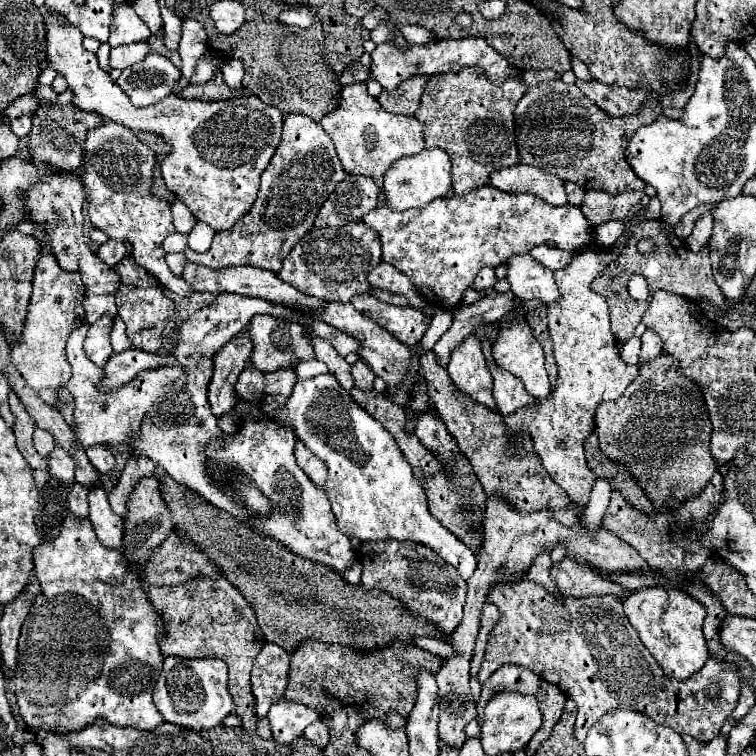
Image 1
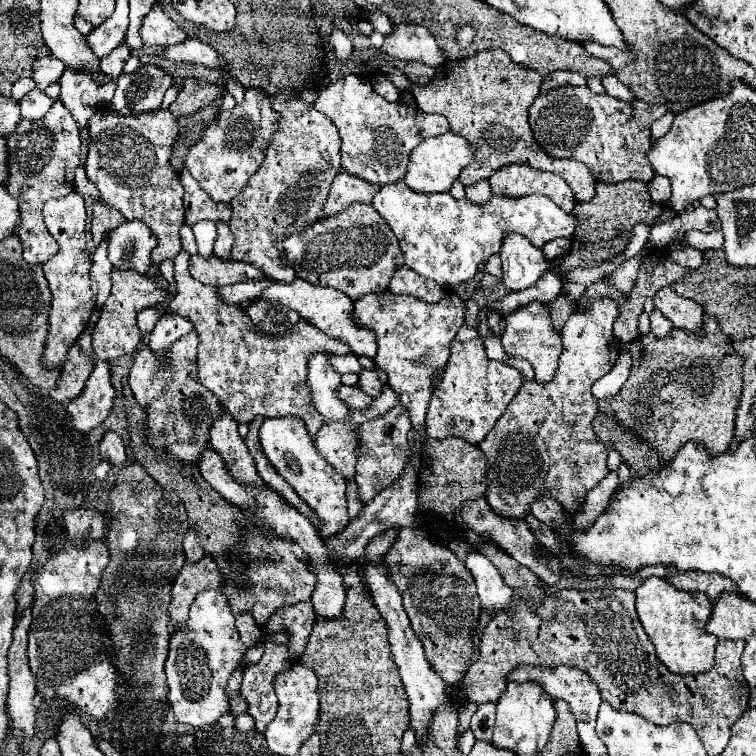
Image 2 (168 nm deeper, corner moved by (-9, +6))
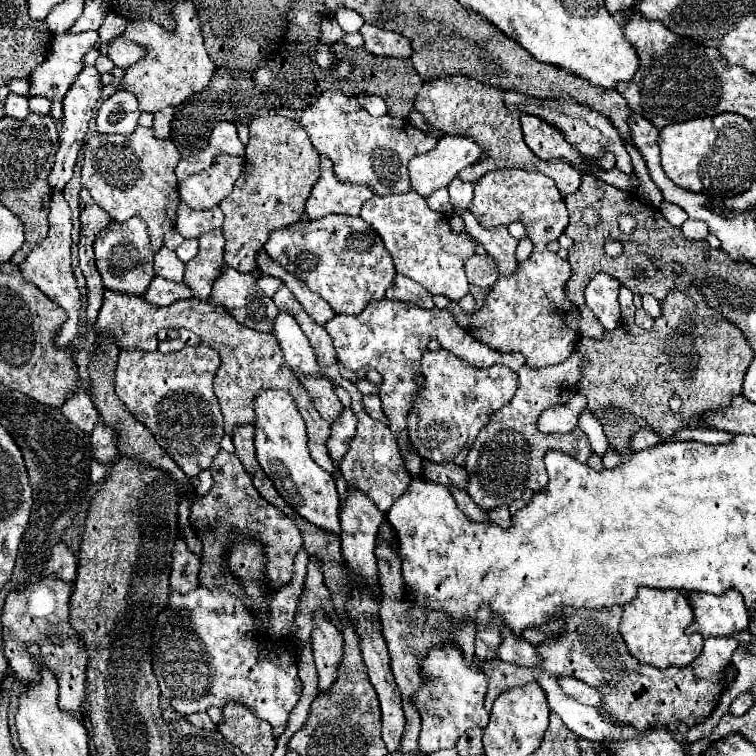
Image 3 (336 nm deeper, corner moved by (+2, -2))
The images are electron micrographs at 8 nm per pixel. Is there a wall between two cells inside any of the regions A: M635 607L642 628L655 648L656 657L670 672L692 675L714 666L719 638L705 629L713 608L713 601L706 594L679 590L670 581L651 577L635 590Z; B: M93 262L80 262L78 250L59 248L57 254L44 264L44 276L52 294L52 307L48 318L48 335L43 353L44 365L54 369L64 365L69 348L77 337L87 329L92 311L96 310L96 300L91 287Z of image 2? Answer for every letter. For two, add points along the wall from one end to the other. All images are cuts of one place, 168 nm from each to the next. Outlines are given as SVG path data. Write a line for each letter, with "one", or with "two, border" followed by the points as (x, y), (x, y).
A: one
B: one

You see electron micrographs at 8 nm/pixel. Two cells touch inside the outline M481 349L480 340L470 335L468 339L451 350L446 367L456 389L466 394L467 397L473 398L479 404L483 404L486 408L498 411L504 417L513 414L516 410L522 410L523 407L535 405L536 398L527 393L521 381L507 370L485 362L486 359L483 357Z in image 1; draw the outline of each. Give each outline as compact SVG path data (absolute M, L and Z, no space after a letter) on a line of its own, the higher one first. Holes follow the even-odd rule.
M470 335L451 350L446 367L456 389L486 408L497 411L492 396L494 380L481 349L480 340Z
M488 365L494 380L492 396L496 408L501 416L507 417L523 407L533 406L537 403L533 395L527 393L521 381L507 370L495 365Z

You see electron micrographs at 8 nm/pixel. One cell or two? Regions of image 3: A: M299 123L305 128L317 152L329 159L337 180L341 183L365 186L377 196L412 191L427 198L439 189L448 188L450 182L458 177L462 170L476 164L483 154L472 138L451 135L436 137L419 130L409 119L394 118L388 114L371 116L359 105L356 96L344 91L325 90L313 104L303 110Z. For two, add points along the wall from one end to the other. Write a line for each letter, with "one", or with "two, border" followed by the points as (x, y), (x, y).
A: two, border (438, 137), (432, 148), (415, 155), (407, 163), (411, 190)

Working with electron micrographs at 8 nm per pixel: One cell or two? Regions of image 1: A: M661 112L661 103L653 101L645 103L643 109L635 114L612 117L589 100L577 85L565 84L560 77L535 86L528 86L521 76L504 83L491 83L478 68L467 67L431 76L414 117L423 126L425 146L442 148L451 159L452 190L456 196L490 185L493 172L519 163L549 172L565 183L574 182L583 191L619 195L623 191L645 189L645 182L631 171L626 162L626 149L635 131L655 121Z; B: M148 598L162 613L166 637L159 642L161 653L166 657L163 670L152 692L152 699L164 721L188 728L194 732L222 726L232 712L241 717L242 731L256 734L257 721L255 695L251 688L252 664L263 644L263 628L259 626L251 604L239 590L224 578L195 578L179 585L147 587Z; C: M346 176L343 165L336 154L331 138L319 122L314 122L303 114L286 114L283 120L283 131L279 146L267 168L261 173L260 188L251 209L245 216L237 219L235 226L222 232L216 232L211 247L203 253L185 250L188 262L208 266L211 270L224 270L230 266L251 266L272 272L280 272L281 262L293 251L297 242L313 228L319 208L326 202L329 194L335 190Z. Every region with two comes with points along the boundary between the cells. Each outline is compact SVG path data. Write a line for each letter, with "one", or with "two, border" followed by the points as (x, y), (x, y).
A: two, border (528, 86), (522, 93), (513, 111), (513, 133), (516, 152), (520, 162)
B: two, border (166, 657), (219, 657), (227, 666), (227, 684), (234, 711)
C: one

